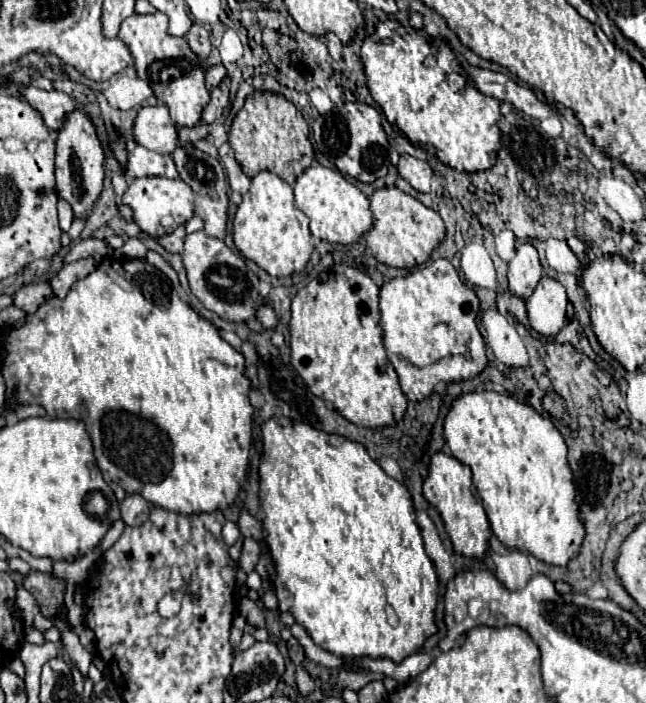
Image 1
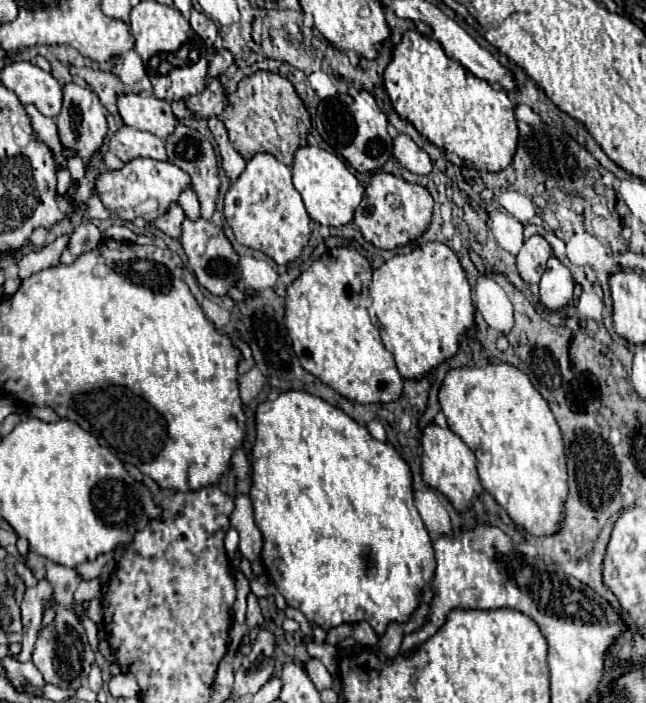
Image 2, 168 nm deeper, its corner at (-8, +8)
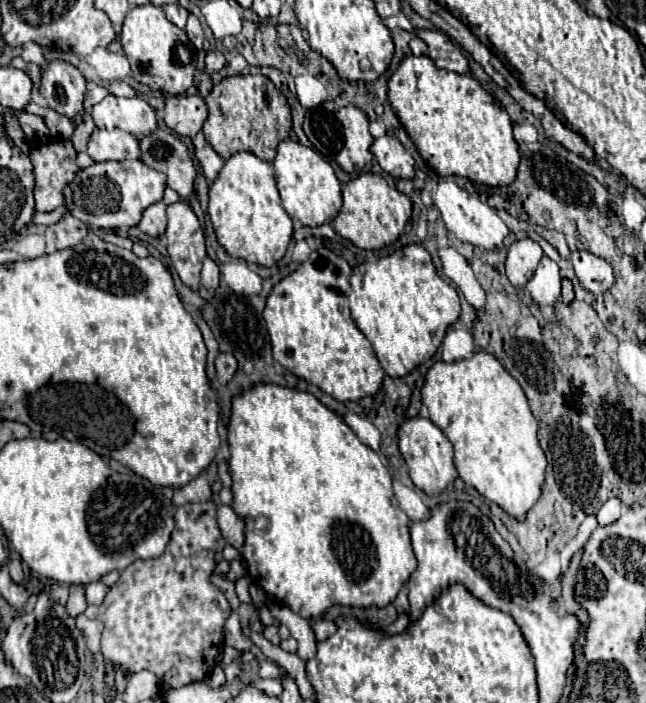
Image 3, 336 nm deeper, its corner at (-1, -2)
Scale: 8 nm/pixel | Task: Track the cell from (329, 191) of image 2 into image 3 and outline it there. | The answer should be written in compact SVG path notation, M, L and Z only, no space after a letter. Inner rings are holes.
M286 139L278 145L278 155L274 159L274 171L278 181L278 191L282 205L292 219L298 219L306 227L318 227L334 221L342 209L342 185L328 161L324 161L310 147L300 145L298 141Z

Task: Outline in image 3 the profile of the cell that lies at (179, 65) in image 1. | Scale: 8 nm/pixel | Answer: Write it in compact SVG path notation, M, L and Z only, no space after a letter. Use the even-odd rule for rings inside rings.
M150 3L132 7L124 19L120 43L130 61L132 77L138 83L168 95L184 95L192 87L196 71L196 49L190 45L186 31L170 23L160 7Z

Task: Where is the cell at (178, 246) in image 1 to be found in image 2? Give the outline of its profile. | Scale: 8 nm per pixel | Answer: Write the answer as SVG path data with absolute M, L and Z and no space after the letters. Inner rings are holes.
M173 203L167 213L163 213L161 217L157 217L157 219L153 221L153 225L155 225L157 229L161 229L163 233L167 233L169 237L179 239L183 219L185 219L185 213L183 213L181 205L179 205L179 203Z

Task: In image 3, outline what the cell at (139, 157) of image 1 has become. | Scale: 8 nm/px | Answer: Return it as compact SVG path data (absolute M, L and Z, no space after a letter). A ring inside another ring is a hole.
M96 129L90 135L88 155L94 161L124 161L124 159L142 159L140 143L126 131L102 131Z

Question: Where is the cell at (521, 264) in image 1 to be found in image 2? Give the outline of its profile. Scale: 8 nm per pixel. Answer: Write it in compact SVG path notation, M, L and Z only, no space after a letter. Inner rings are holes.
M533 235L531 239L527 239L521 251L517 253L517 271L523 277L523 281L539 283L549 255L551 245L541 235Z

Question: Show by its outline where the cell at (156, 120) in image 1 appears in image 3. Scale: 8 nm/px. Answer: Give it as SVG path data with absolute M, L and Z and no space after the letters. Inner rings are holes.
M108 95L98 105L94 105L92 117L94 117L98 129L114 129L114 127L118 127L122 131L132 133L136 139L144 139L144 137L148 137L150 133L156 131L156 111L144 99L140 99L140 97L126 99L126 97Z

